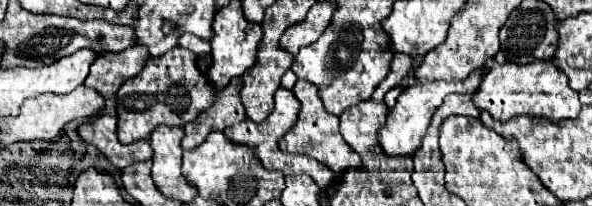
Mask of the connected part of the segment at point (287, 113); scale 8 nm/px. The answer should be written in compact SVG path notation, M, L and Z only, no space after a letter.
M278 89L278 93L276 93L276 107L274 107L274 111L270 113L270 117L268 117L266 121L254 123L254 121L246 121L246 119L244 119L242 123L226 129L224 135L226 135L226 139L232 141L232 143L248 145L248 147L254 151L254 155L260 159L260 163L264 165L264 169L282 171L284 175L306 173L306 175L310 175L310 177L316 181L316 185L318 185L320 189L328 189L330 183L332 183L332 179L334 179L334 173L332 173L330 169L326 169L326 165L318 165L318 161L312 161L312 159L308 159L308 157L292 157L292 155L282 153L282 151L278 149L278 143L276 143L276 141L278 141L278 137L282 137L282 133L286 133L286 129L290 129L290 125L294 125L294 121L296 121L296 117L298 117L298 109L300 109L300 105L298 105L298 99L294 97L294 93L288 91L288 89Z

